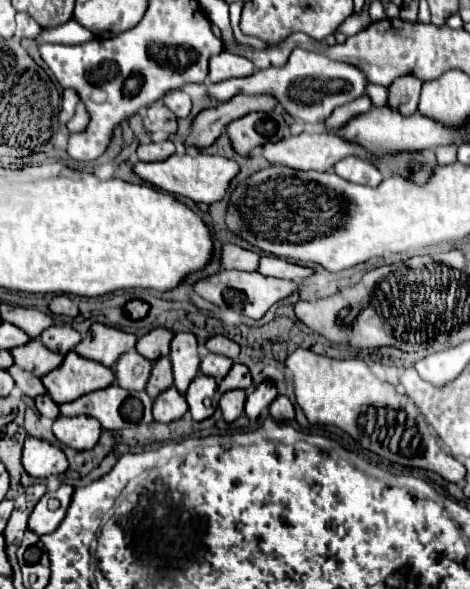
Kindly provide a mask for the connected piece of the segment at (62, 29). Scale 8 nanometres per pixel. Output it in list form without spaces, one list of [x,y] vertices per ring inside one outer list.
[[[70,19],[68,23],[62,23],[60,27],[54,29],[44,29],[42,35],[38,37],[38,43],[86,43],[92,39],[92,33]]]

